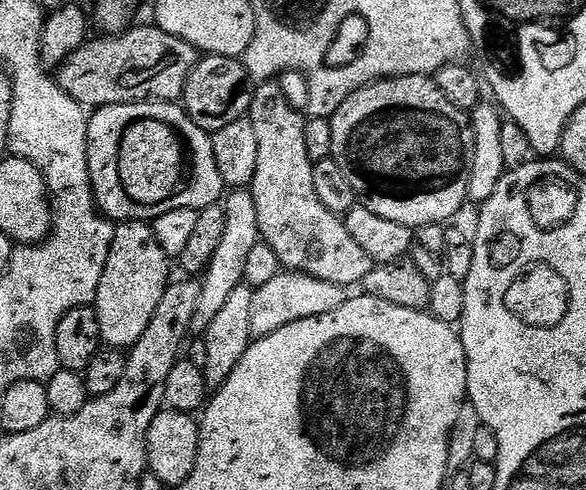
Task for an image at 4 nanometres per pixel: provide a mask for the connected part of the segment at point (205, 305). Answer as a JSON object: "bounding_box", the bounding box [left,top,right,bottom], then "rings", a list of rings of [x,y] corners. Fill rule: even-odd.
{"bounding_box":[192,189,262,337],"rings":[[[233,189],[229,196],[223,200],[227,225],[223,229],[223,238],[219,241],[219,249],[215,249],[215,257],[207,265],[200,280],[201,292],[199,293],[199,305],[195,305],[195,317],[193,318],[192,334],[197,337],[204,336],[205,331],[215,321],[219,309],[223,309],[227,297],[235,293],[237,287],[245,283],[245,270],[247,269],[247,257],[251,257],[251,249],[255,249],[262,242],[259,233],[259,213],[255,213],[255,201],[253,192],[249,189]]]}

